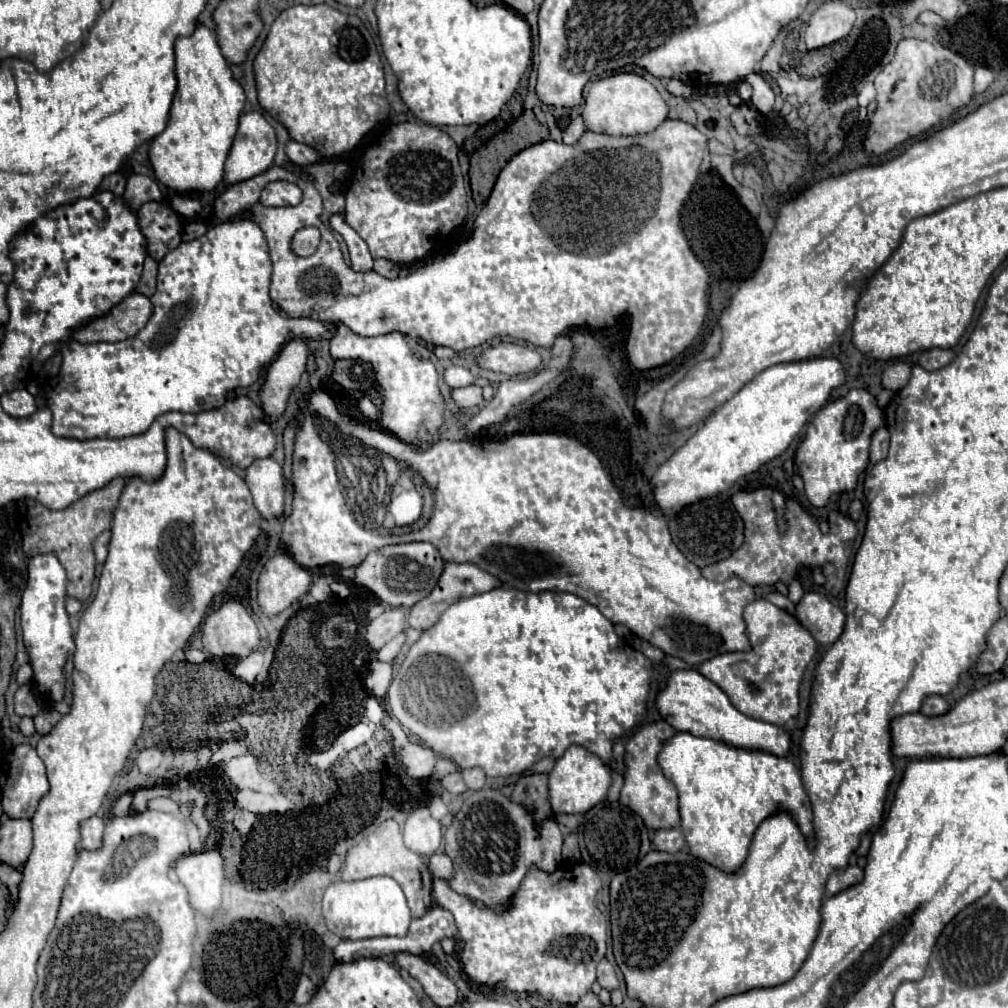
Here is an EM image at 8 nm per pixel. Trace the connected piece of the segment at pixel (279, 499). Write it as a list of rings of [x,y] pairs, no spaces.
[[[273,456],[259,458],[247,468],[245,482],[263,518],[279,518],[285,512],[285,488],[281,464]]]

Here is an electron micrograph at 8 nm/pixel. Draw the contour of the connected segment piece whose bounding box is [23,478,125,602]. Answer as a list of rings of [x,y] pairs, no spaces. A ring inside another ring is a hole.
[[[115,478],[107,486],[85,494],[83,498],[79,498],[75,504],[71,504],[65,510],[49,510],[35,500],[25,500],[27,528],[23,534],[23,554],[27,558],[47,554],[47,552],[55,554],[59,558],[61,566],[67,570],[67,580],[69,580],[67,594],[73,598],[79,598],[81,602],[85,602],[91,596],[91,586],[93,586],[93,578],[95,578],[93,540],[103,530],[109,530],[113,510],[117,506],[123,486],[125,486],[125,480]]]

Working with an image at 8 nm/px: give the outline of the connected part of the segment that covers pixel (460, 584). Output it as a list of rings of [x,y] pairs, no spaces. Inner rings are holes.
[[[449,562],[443,566],[443,572],[441,572],[441,578],[437,582],[437,586],[433,588],[433,592],[425,598],[425,600],[419,600],[407,614],[407,622],[411,628],[417,628],[417,630],[427,630],[431,626],[437,624],[441,612],[445,612],[451,604],[459,602],[461,598],[467,598],[467,596],[475,596],[475,594],[481,594],[481,592],[489,592],[493,588],[499,588],[501,586],[501,580],[491,576],[489,572],[481,570],[477,564],[471,564],[471,562],[465,562],[465,564],[455,564],[455,562]]]

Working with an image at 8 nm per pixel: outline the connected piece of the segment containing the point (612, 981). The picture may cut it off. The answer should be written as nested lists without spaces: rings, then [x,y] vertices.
[[[601,960],[601,964],[597,966],[597,982],[605,990],[615,990],[619,986],[617,976],[615,976],[615,970],[613,970],[613,966],[607,960]]]

